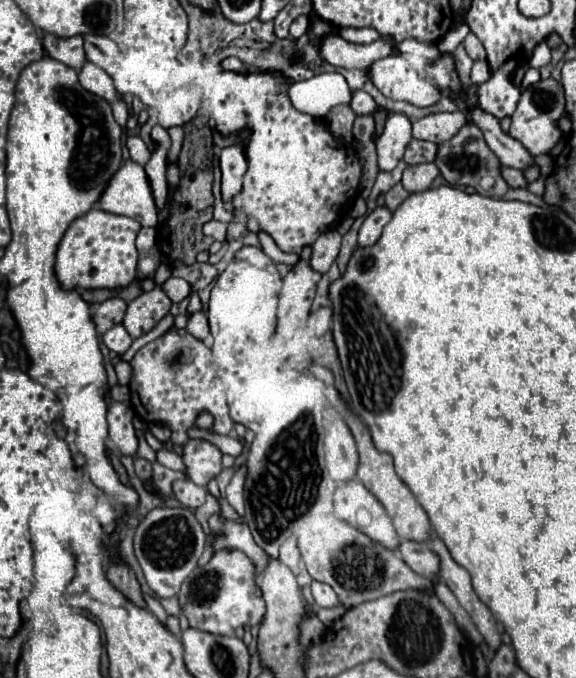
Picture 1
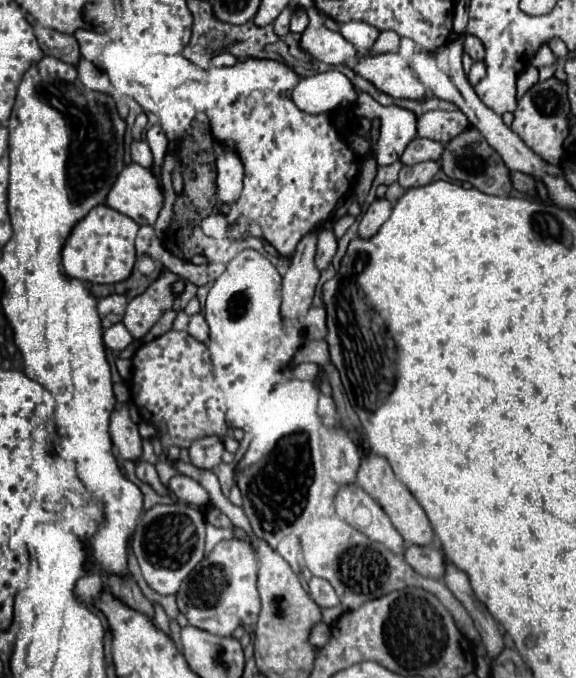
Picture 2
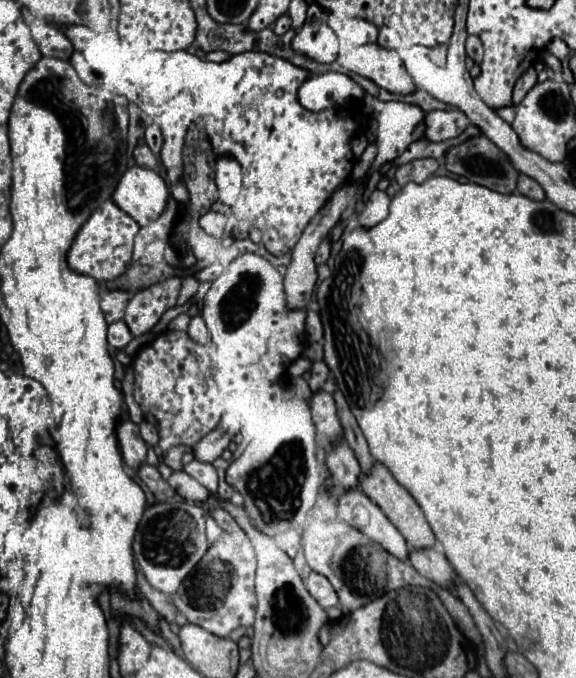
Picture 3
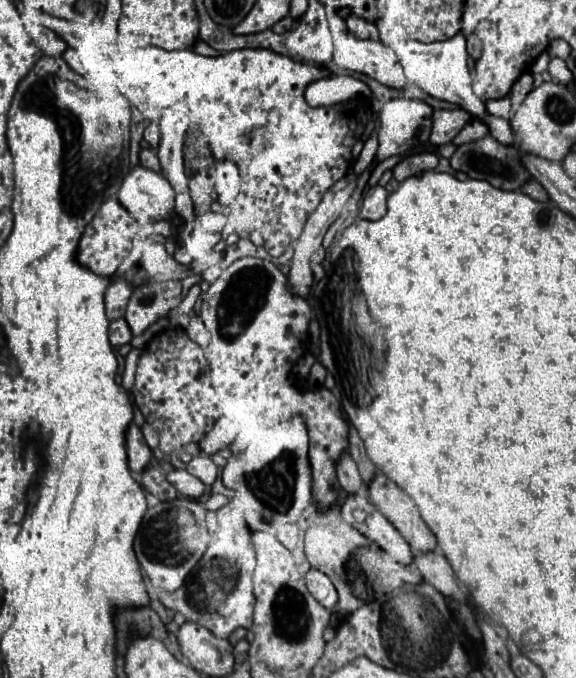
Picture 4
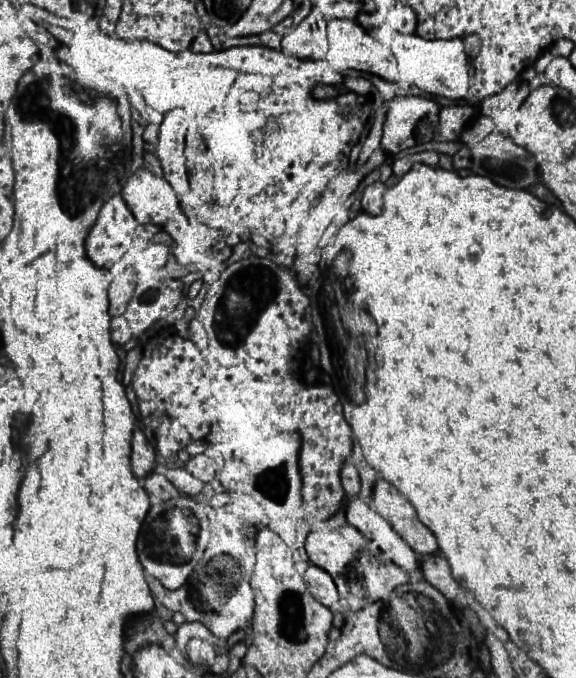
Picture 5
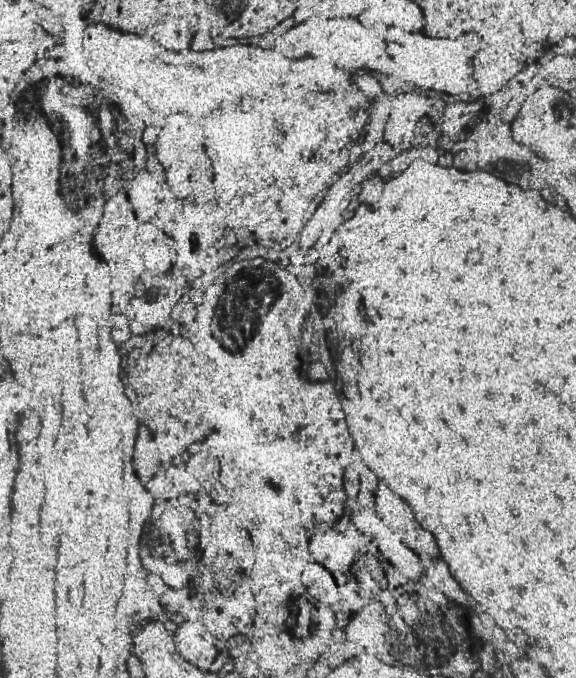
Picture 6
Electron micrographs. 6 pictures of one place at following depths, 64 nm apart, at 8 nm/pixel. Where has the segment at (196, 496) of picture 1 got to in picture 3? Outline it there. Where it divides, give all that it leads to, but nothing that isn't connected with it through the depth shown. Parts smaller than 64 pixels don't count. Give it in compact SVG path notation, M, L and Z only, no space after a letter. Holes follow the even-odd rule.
M172 472L172 476L168 478L168 484L172 484L172 488L188 502L204 502L210 496L208 490L186 472Z

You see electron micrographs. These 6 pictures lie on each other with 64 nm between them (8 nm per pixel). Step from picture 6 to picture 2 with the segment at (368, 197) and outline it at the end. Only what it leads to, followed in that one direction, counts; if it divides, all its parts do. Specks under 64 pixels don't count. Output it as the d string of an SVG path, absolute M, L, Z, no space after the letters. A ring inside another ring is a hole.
M376 198L368 210L362 214L362 220L358 224L358 234L364 238L370 238L378 232L378 228L388 220L392 212L392 204L386 198Z

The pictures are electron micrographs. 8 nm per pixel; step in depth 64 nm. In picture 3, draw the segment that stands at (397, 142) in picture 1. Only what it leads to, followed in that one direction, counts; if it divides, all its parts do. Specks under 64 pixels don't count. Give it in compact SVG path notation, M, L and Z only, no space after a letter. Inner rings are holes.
M366 94L366 110L378 120L378 156L374 168L400 156L412 142L424 138L426 112L416 104L406 102L382 102Z

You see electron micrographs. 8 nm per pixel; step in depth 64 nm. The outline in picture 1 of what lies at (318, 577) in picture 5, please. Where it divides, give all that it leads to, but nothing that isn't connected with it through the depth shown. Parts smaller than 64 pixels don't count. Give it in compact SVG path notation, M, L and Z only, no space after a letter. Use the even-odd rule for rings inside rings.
M316 580L312 582L312 596L314 596L314 602L318 606L322 606L322 608L334 608L334 606L338 606L336 592L328 584L324 584L324 582L316 582Z

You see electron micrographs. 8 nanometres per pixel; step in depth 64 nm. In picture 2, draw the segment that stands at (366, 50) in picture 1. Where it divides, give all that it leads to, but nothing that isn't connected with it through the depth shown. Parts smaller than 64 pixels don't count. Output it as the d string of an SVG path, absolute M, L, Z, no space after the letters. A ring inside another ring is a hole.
M314 6L308 8L308 26L300 34L300 48L324 64L344 64L352 56L354 46L344 40L340 32L324 26L326 16ZM384 30L380 32L376 44L370 48L372 54L380 54L380 52L394 52L394 32L392 30Z

